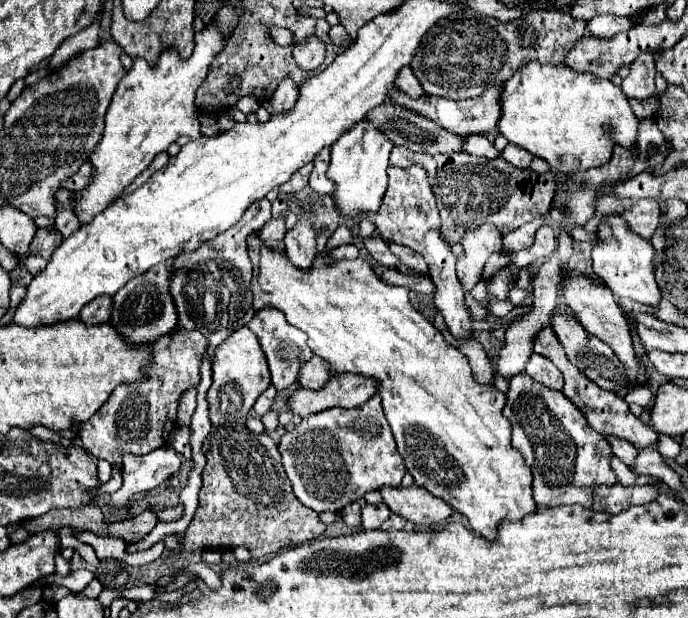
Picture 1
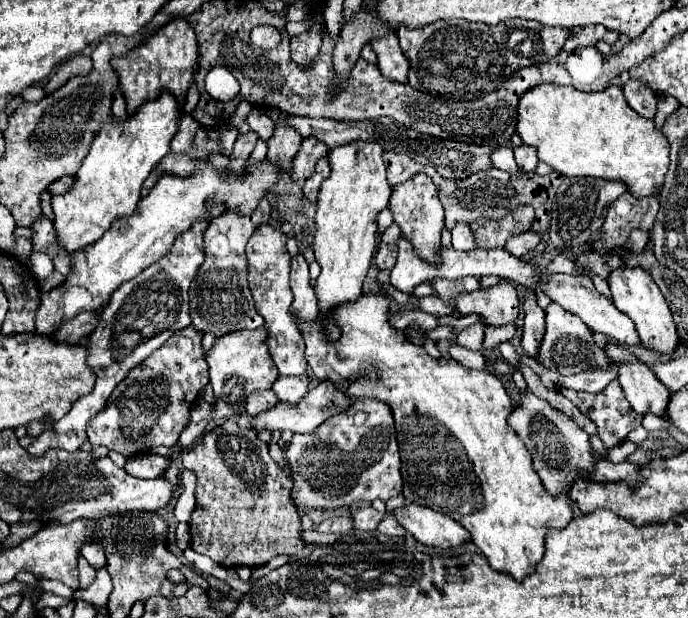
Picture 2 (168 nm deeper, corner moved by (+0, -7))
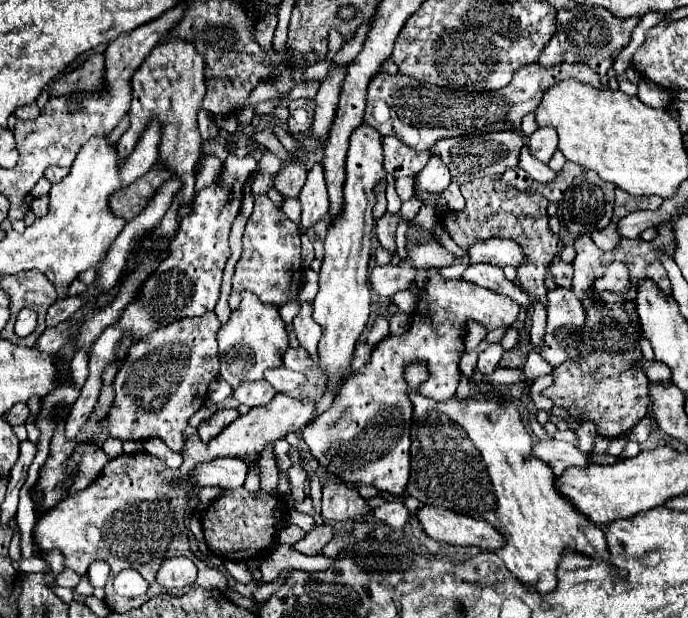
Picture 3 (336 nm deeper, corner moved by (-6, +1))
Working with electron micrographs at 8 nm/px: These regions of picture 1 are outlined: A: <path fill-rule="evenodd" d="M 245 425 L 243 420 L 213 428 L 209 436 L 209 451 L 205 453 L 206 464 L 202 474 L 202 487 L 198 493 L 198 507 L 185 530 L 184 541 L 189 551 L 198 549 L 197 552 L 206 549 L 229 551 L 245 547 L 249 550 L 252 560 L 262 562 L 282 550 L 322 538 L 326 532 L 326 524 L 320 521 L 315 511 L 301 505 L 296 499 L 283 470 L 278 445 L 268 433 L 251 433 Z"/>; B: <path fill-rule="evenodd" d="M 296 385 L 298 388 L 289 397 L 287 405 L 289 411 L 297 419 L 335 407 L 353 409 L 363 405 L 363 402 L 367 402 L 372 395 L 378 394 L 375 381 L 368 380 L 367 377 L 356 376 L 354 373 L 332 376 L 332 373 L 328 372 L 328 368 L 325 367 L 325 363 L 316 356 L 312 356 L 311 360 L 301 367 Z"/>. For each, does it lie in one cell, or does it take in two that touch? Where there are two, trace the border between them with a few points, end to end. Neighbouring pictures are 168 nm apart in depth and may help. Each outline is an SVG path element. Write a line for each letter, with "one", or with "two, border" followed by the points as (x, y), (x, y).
A: one
B: two, border (331, 375), (316, 389), (298, 388)

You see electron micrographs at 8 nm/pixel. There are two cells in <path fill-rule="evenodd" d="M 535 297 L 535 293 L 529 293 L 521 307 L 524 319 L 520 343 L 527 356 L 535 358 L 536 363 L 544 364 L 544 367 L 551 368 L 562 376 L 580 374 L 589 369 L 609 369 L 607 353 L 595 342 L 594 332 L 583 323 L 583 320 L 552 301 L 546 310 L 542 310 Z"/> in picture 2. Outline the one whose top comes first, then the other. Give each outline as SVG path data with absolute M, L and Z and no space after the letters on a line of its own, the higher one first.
M529 293L521 307L524 312L521 348L532 358L536 358L539 353L546 329L545 309L539 307L535 297L535 293Z
M552 301L546 307L545 315L546 329L535 358L536 363L544 364L544 367L551 368L562 376L580 374L589 369L609 369L607 353L595 342L594 332L583 323L583 320Z

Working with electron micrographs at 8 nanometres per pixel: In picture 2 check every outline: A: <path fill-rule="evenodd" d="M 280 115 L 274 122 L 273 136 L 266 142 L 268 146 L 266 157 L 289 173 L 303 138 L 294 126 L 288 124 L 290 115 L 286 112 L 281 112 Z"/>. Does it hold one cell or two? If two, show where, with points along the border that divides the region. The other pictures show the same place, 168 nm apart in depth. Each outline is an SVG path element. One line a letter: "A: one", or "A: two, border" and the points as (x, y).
A: one

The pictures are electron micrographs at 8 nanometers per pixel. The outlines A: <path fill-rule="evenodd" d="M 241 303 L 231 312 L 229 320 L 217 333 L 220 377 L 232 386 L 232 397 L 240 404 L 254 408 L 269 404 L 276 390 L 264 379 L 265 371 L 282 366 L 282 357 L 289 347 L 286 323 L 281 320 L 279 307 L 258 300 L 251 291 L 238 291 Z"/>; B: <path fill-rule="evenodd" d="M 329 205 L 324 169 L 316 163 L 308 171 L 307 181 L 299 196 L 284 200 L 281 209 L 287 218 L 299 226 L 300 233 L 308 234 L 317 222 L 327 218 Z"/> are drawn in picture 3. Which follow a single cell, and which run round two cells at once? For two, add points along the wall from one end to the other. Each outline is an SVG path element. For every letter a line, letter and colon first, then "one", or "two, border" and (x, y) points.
A: two, border (263, 379), (242, 382), (234, 389)
B: two, border (298, 197), (301, 205), (299, 226), (302, 232)

